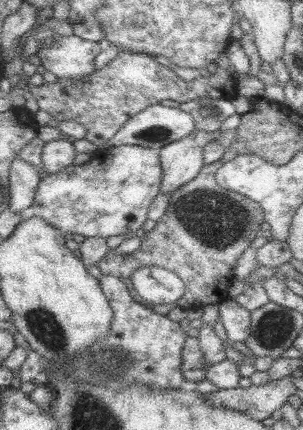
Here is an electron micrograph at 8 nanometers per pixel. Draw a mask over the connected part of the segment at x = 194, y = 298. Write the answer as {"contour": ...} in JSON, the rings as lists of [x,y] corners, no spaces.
{"contour":[[[219,163],[204,165],[195,179],[171,193],[167,212],[156,221],[157,225],[155,225],[154,229],[145,233],[137,251],[133,251],[130,255],[119,255],[114,251],[109,251],[104,259],[98,261],[96,266],[103,275],[108,274],[127,283],[129,293],[135,297],[135,291],[133,291],[130,279],[132,273],[141,267],[161,267],[175,273],[185,285],[183,296],[175,301],[175,305],[189,310],[198,306],[211,305],[211,303],[220,304],[221,301],[216,298],[216,294],[227,290],[227,286],[233,281],[233,268],[237,264],[239,257],[248,249],[255,235],[261,232],[260,224],[264,220],[264,216],[261,207],[257,203],[250,201],[243,195],[239,195],[239,193],[224,190],[216,182],[215,173],[218,166]]]}

